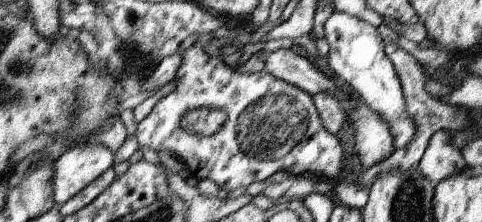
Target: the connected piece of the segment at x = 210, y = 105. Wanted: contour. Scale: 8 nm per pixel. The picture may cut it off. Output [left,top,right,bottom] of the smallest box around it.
[135,44,345,193]

